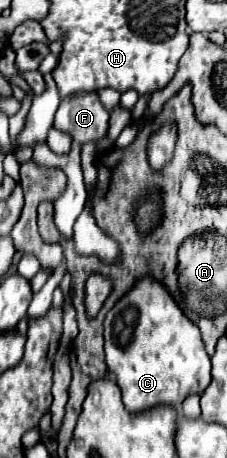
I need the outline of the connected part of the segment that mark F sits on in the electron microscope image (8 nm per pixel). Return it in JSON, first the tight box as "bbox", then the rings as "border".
{"bbox":[53,93,109,143],"border":[[[75,93],[61,101],[53,127],[69,133],[75,143],[97,143],[107,135],[109,113],[97,93]]]}

